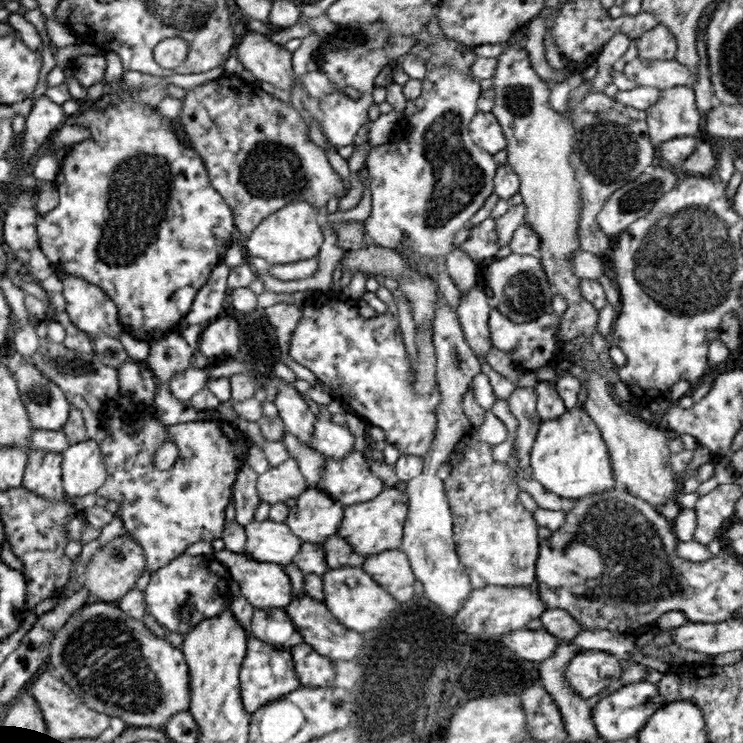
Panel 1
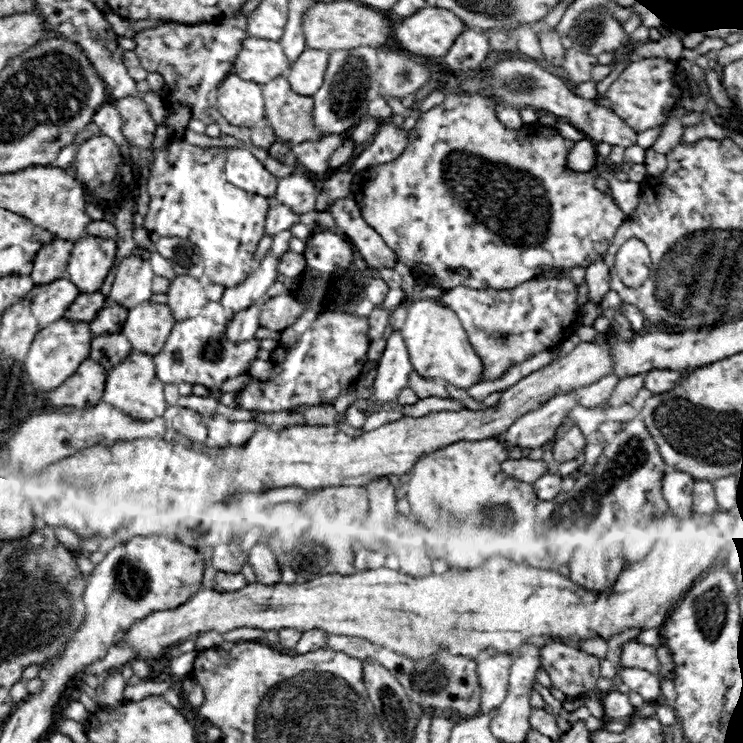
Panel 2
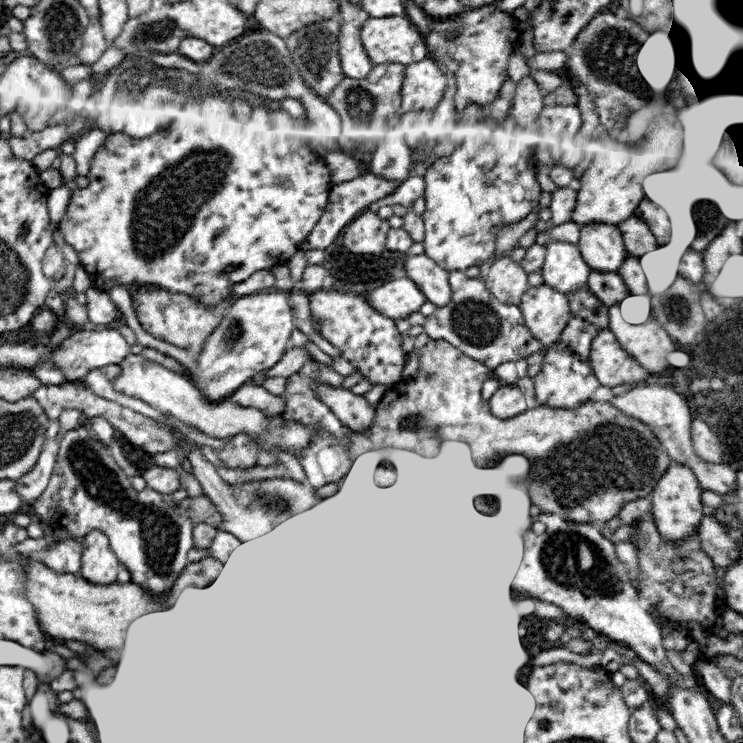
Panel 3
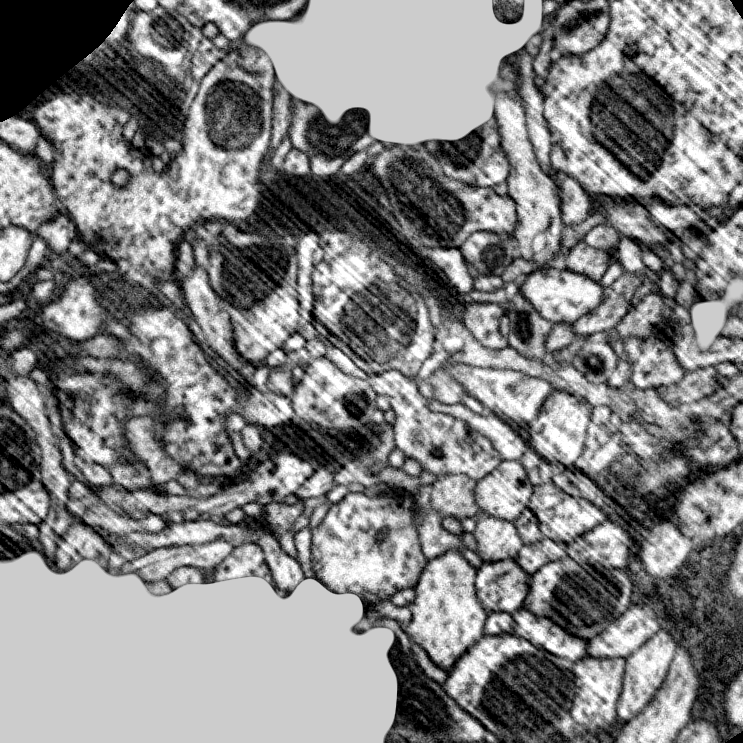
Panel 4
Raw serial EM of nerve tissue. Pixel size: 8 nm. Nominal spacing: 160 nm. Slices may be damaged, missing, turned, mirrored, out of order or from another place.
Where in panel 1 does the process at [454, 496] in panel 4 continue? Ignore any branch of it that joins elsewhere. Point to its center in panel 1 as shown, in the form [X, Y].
[276, 485]

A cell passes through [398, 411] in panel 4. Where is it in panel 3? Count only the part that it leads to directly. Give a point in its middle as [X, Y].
[474, 320]

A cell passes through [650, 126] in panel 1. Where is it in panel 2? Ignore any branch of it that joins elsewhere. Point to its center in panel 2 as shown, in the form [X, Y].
[471, 739]

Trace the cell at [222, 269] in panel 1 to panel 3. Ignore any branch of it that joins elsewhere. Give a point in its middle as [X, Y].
[347, 197]

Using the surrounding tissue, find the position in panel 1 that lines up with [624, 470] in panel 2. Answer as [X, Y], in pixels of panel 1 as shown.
[376, 21]

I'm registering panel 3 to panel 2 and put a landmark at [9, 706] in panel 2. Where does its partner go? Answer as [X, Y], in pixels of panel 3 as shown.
[693, 672]

